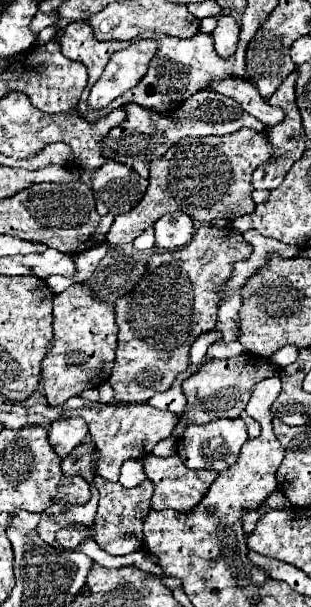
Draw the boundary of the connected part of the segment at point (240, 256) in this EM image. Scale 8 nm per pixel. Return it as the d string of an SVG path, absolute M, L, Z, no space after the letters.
M202 226L196 230L192 240L172 252L162 252L160 248L136 252L132 244L110 248L102 264L118 264L124 260L124 256L132 256L136 260L136 268L132 268L132 278L124 286L124 294L116 298L114 310L116 310L116 324L120 328L118 334L118 350L114 368L110 374L110 384L114 388L114 400L116 402L148 402L156 392L164 392L170 388L174 378L184 372L190 364L190 346L192 342L204 334L210 332L216 326L216 312L220 306L220 294L218 288L226 284L232 276L234 264L240 260L246 260L252 254L252 246L242 238L240 232L234 228L216 228L216 226Z

